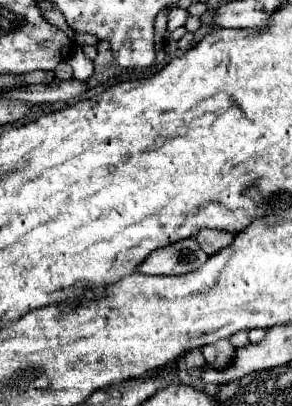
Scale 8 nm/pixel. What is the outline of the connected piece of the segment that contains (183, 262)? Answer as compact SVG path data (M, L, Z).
M182 239L152 251L136 271L144 275L184 275L202 267L206 259L208 255L194 239Z

